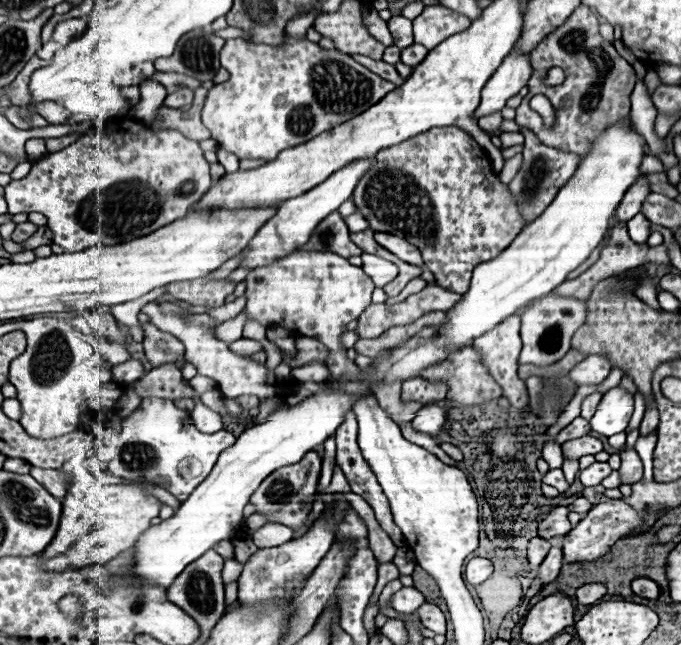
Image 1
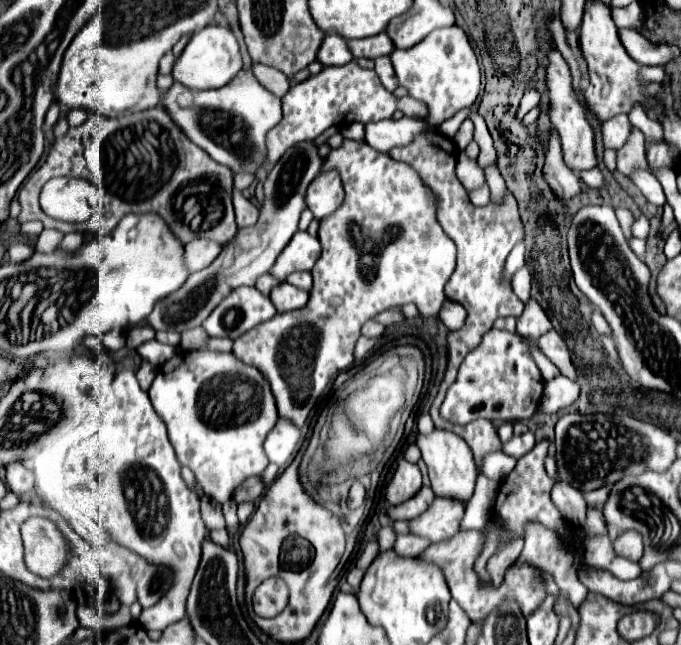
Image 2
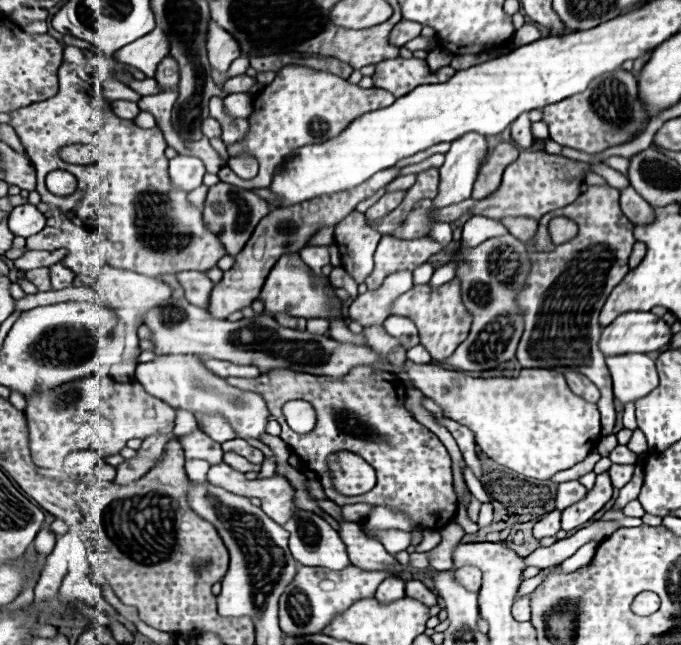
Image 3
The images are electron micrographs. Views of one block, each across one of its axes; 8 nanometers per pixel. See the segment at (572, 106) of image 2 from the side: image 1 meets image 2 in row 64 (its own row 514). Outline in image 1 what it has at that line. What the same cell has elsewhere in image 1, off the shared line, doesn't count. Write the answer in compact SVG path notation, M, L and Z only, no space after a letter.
M558 506L554 508L538 526L538 536L540 538L554 538L554 536L564 536L572 530L570 522L568 522L568 508L566 506Z

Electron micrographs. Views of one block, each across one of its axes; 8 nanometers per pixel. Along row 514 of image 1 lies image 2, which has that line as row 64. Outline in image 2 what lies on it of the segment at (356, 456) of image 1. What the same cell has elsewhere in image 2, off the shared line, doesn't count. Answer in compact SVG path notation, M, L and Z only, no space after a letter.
M380 56L380 58L376 58L376 74L380 76L380 80L382 80L382 84L384 84L384 88L386 90L390 90L390 92L394 92L396 88L398 88L398 84L396 84L396 74L394 74L394 68L392 68L392 62L390 62L390 56Z

